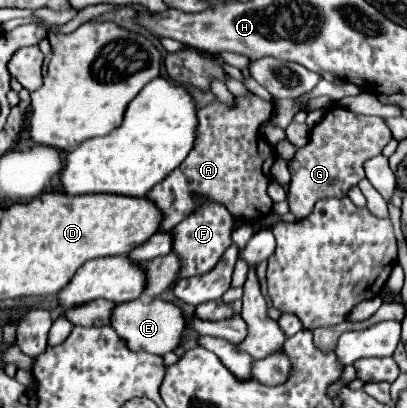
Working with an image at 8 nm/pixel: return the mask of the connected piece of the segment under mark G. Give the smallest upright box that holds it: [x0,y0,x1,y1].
[287,106,391,220]

